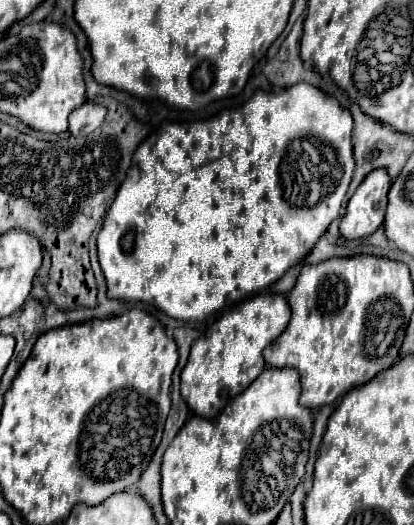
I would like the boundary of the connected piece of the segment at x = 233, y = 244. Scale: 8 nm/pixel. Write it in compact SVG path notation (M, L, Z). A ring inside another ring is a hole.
M297 83L293 87L281 89L277 93L257 91L243 107L233 111L223 111L207 121L191 121L191 123L165 123L159 131L147 137L137 151L133 153L133 165L125 181L121 183L117 197L107 211L103 229L97 237L97 253L99 265L107 281L107 297L123 299L123 301L145 301L161 309L167 317L179 321L203 321L211 313L221 311L229 305L235 305L243 297L265 291L269 285L279 281L293 265L305 259L305 255L313 249L313 245L327 231L329 223L339 215L341 203L347 195L351 177L353 177L353 151L351 151L351 131L353 119L347 109L339 105L335 97L325 95L311 83ZM285 191L291 193L293 199L285 199Z

